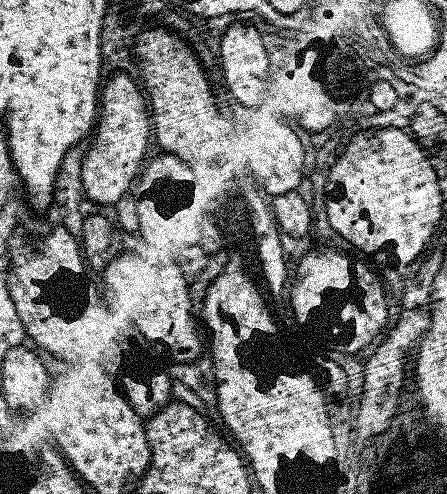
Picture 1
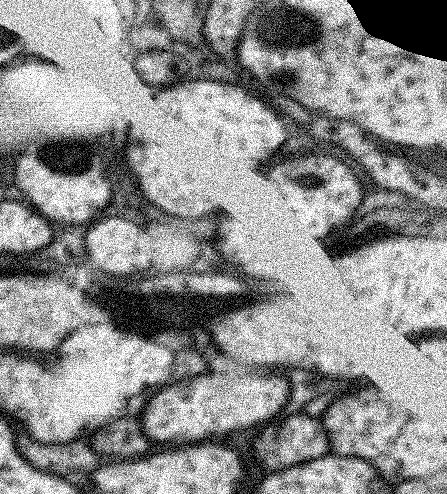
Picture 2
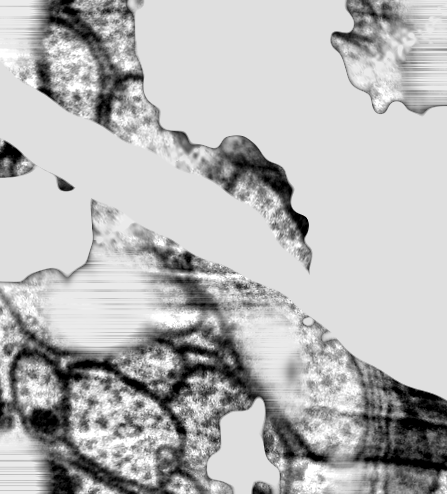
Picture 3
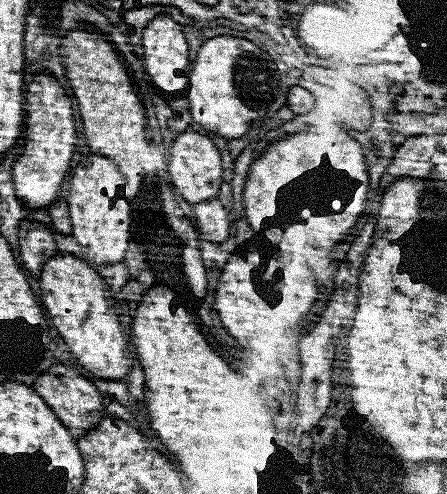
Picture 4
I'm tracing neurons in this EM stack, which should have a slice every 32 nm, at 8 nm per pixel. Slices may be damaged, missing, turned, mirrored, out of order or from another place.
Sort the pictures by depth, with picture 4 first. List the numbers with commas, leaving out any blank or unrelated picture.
4, 3, 2, 1

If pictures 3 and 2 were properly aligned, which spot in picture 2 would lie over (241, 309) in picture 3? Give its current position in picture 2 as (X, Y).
(307, 350)

